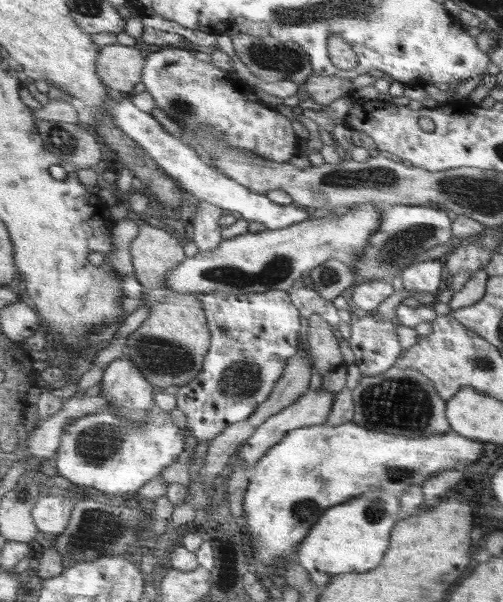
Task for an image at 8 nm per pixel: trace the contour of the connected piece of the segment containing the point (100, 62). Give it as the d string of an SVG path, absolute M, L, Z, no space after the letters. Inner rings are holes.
M111 44L100 50L97 59L97 74L106 88L128 95L144 70L144 56L132 46Z

